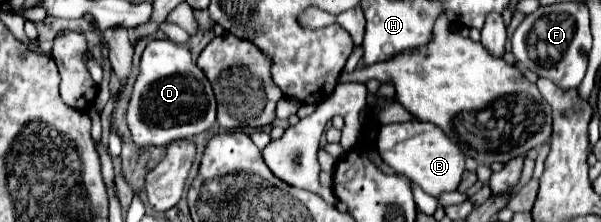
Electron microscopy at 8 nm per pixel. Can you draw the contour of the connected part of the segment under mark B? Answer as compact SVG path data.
M406 121L406 123L394 123L394 125L382 125L378 127L378 141L376 141L378 153L386 165L396 169L396 173L406 175L414 183L418 183L428 195L436 197L444 191L456 191L460 177L464 173L464 155L442 135L440 127L434 127L434 123L424 121Z

